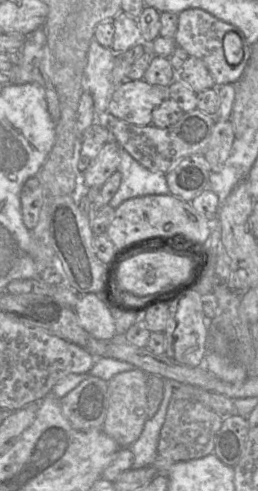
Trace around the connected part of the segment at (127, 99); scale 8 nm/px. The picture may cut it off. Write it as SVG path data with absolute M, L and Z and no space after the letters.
M127 79L114 88L107 111L129 123L149 125L154 108L165 99L169 99L168 86L152 85L144 79Z

